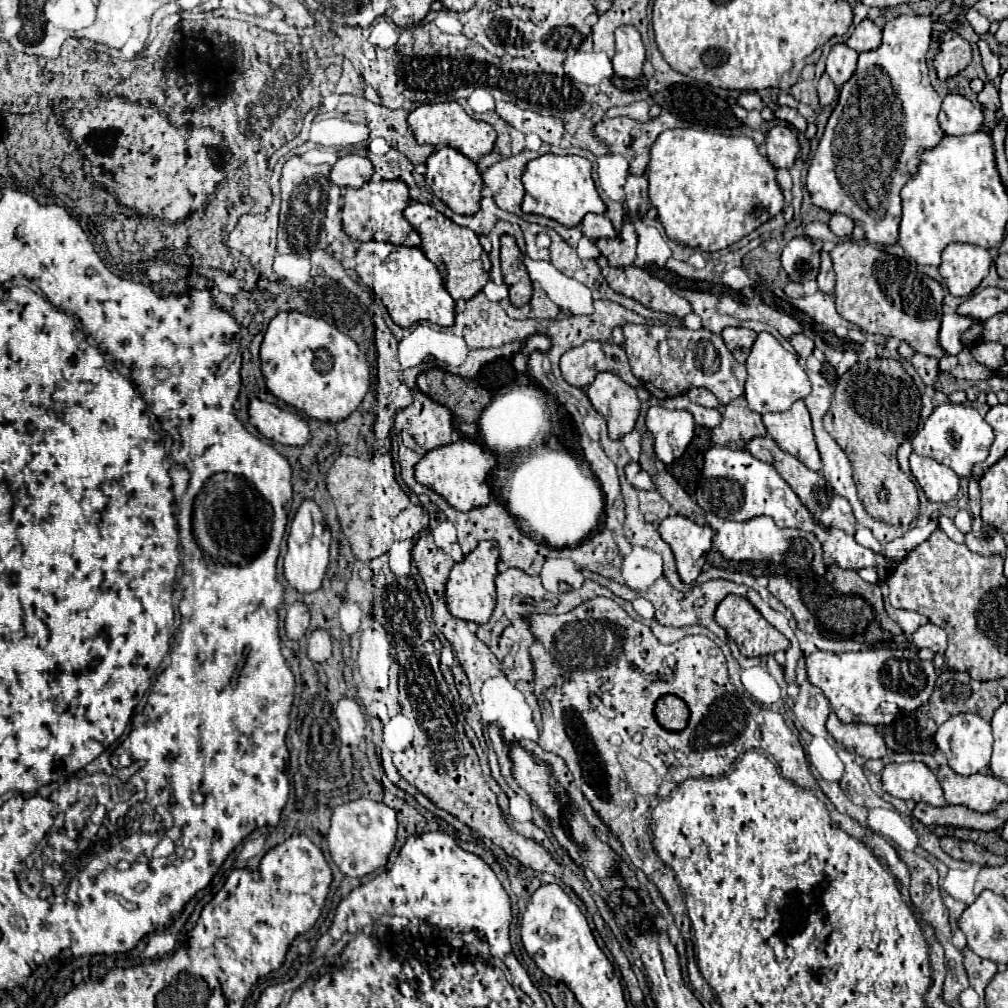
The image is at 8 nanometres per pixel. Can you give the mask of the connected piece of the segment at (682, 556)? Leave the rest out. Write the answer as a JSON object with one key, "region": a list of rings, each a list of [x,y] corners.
{"region":[[[670,515],[660,523],[658,533],[674,553],[680,579],[688,585],[694,583],[702,571],[702,559],[712,547],[712,527],[696,525],[682,515]]]}

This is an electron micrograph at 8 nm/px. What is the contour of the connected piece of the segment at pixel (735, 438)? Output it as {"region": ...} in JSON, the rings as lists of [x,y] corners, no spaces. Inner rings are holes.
{"region":[[[740,395],[724,407],[722,421],[712,429],[712,443],[728,449],[744,449],[746,441],[764,437],[766,429],[762,417],[748,409],[746,397]]]}

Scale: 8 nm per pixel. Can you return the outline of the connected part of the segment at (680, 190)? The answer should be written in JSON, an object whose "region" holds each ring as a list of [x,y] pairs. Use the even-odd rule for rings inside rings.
{"region":[[[694,126],[662,131],[650,145],[650,161],[646,167],[650,203],[656,207],[666,235],[680,245],[708,253],[730,247],[784,209],[784,197],[774,173],[774,167],[760,155],[750,137],[726,137],[719,132]]]}

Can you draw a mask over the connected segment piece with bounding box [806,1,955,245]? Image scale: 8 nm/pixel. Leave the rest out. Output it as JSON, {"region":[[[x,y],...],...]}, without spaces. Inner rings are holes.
{"region":[[[953,1],[942,2],[932,15],[900,15],[884,25],[880,47],[860,53],[858,69],[854,71],[852,79],[840,89],[838,105],[828,119],[816,155],[808,167],[806,189],[812,203],[828,213],[844,213],[846,217],[852,217],[854,225],[864,229],[864,237],[876,245],[892,245],[898,241],[902,215],[900,189],[904,187],[904,181],[908,181],[908,177],[916,173],[916,165],[920,165],[920,149],[934,149],[944,137],[944,131],[940,129],[936,119],[940,111],[940,97],[928,81],[926,53],[930,47],[932,23],[938,17],[946,15],[954,6]],[[872,123],[904,123],[904,133],[892,133],[888,125],[872,127]]]}

